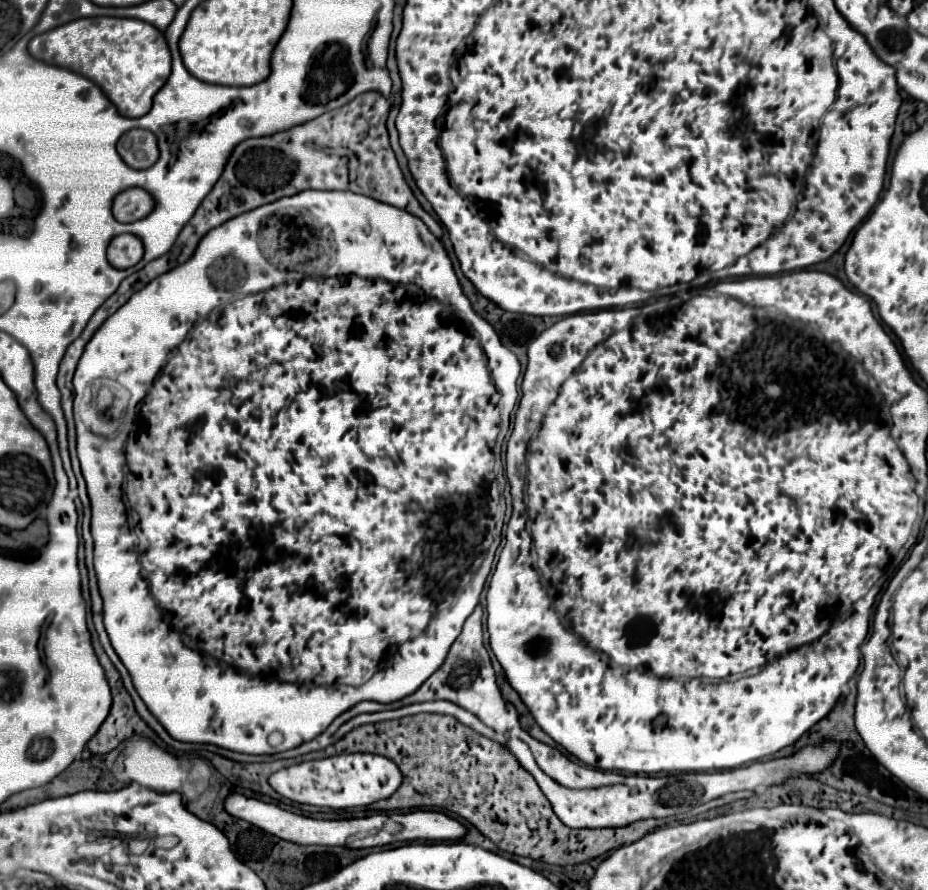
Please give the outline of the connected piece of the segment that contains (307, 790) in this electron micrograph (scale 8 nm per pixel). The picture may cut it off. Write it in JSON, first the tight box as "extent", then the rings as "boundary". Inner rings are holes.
{"extent":[269,754,401,808],"boundary":[[[341,754],[283,768],[271,774],[269,784],[275,792],[299,804],[325,808],[351,808],[389,798],[401,786],[401,772],[393,762],[389,762],[385,756],[379,754]]]}

